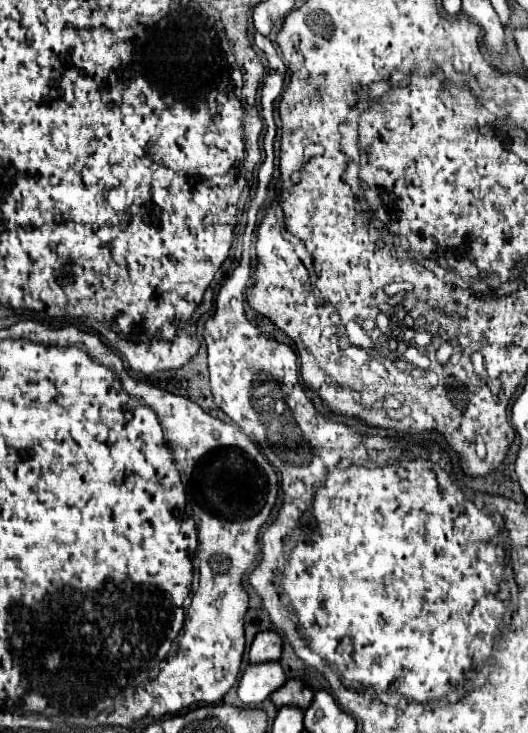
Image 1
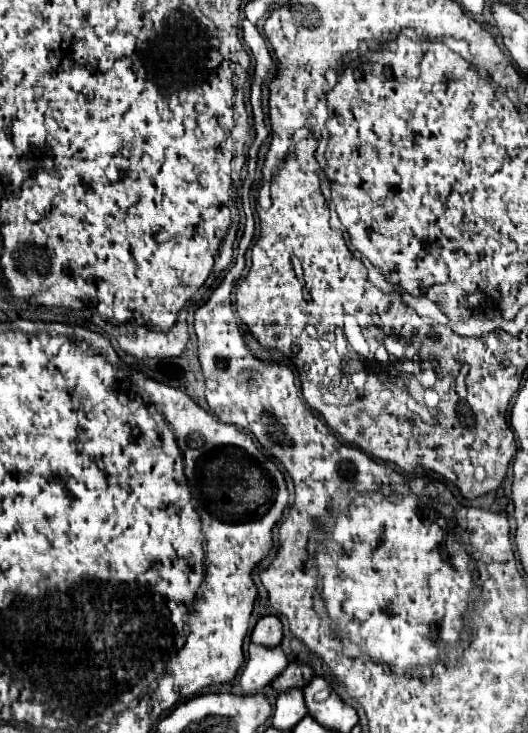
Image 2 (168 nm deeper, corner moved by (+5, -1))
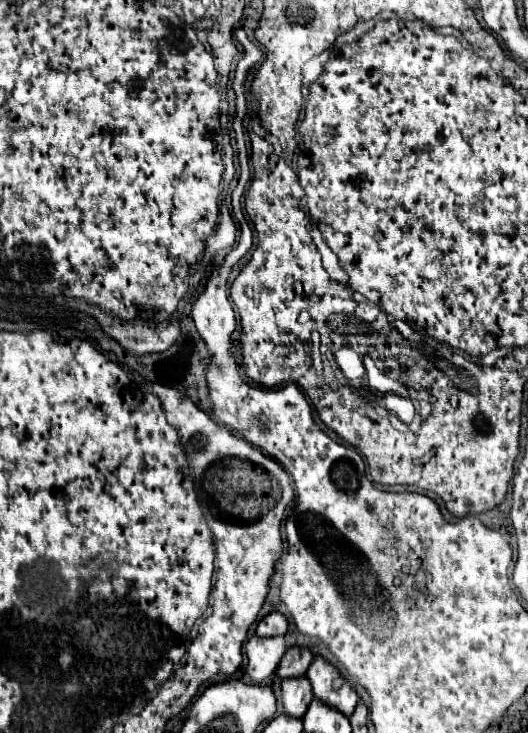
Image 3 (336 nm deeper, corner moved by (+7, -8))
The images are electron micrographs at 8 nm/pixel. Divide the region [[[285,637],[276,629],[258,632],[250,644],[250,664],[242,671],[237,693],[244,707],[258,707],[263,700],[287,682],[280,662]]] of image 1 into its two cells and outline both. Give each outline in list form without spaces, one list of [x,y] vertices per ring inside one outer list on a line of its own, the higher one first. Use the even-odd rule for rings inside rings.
[[[276,629],[258,632],[250,644],[250,664],[258,664],[267,661],[279,661],[282,656],[285,637]]]
[[[277,660],[249,664],[242,673],[236,692],[244,707],[258,707],[288,679],[286,670]]]

